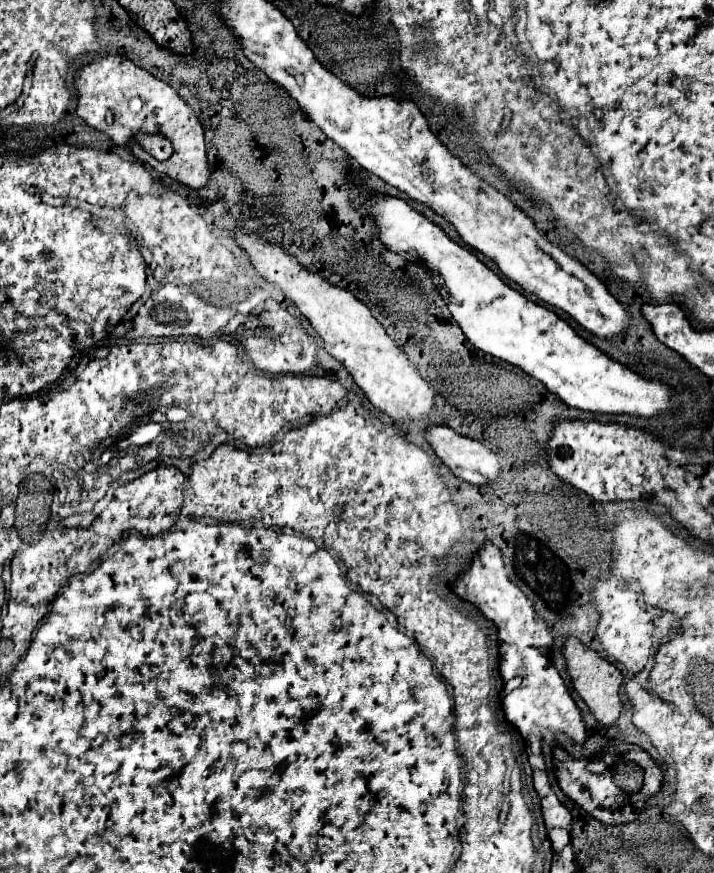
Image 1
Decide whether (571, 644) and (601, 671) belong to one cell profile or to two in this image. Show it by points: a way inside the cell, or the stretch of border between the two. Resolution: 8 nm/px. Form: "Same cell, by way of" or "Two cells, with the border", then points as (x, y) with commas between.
Same cell, by way of (599, 675)

